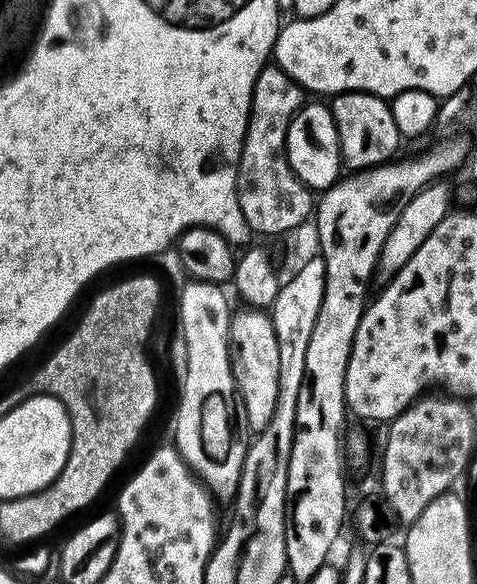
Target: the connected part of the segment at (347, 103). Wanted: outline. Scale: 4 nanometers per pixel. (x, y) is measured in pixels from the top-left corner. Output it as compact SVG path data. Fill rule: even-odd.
M338 92L331 97L330 107L345 169L377 168L379 164L389 163L399 153L396 151L400 148L402 137L394 122L392 105L385 97L369 92Z

